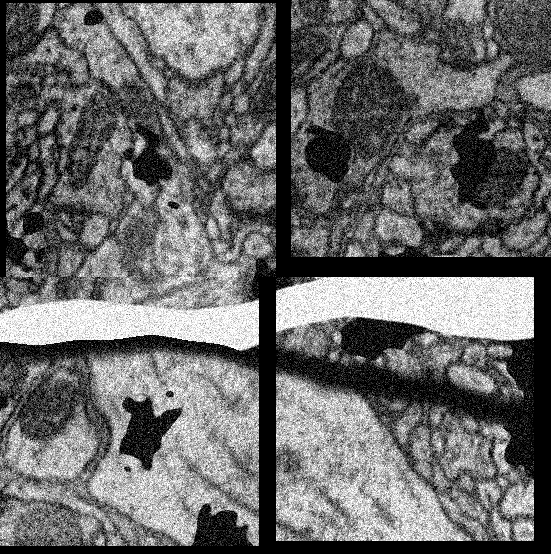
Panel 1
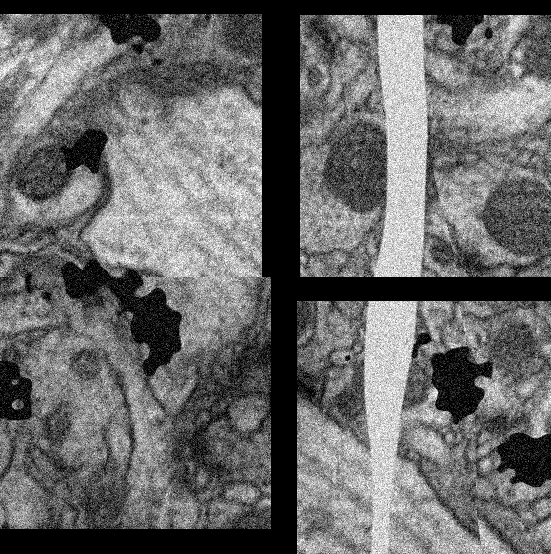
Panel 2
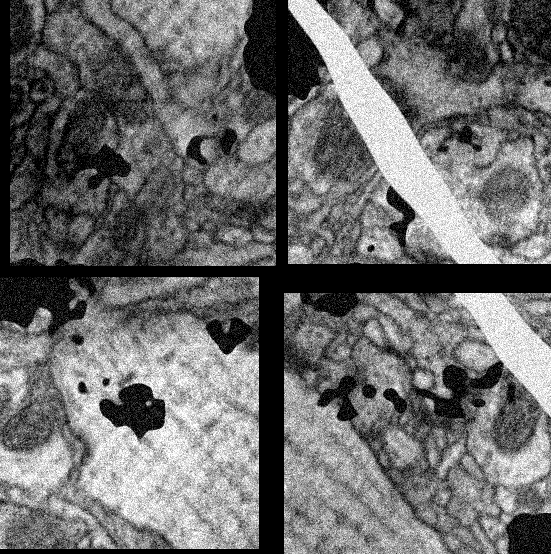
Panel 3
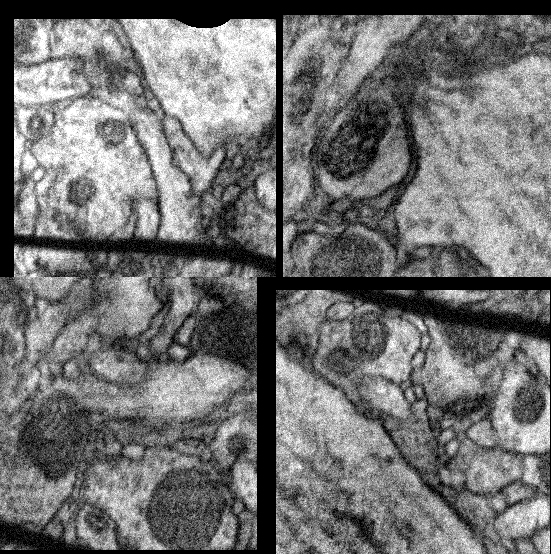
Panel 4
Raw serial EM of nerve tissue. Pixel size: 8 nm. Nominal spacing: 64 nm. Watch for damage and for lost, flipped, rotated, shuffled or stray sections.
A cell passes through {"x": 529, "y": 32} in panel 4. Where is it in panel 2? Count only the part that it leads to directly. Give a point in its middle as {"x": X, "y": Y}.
{"x": 244, "y": 28}

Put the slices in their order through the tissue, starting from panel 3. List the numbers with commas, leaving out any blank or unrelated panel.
3, 1, 2, 4

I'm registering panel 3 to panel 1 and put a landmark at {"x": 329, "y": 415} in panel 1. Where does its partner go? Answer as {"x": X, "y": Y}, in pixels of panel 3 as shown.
{"x": 336, "y": 468}

